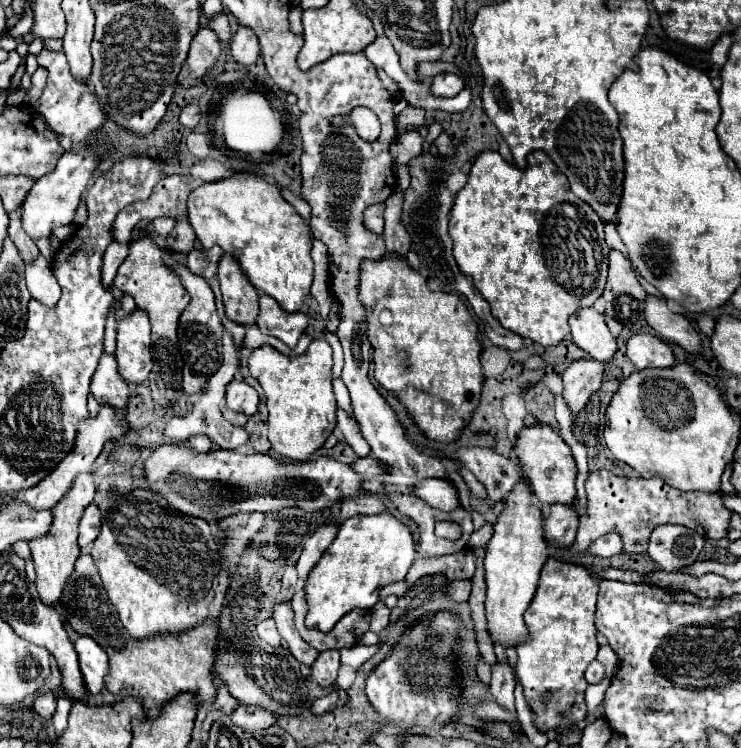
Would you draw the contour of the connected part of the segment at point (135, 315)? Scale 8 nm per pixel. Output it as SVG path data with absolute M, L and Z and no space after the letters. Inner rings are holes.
M135 308L117 324L115 358L119 364L119 374L129 384L141 384L151 372L153 360L149 352L149 334L149 316L141 308Z

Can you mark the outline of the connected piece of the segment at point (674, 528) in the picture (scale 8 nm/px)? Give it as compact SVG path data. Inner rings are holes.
M661 524L651 532L647 554L661 566L661 570L681 572L697 560L703 542L705 540L689 528L679 524Z

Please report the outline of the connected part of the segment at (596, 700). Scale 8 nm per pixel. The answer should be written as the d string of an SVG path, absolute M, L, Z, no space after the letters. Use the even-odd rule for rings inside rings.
M605 676L603 682L599 682L597 686L589 686L589 688L587 688L585 700L587 700L587 708L589 708L589 710L595 710L595 708L601 704L601 700L603 700L603 696L605 696L605 690L607 690L609 682L611 682L611 678Z

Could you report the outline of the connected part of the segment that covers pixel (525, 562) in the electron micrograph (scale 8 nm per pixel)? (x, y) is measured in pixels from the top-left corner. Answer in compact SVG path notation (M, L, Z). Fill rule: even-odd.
M519 480L505 500L505 508L497 518L495 534L487 544L485 570L487 570L487 600L485 614L489 622L489 634L503 646L517 646L527 638L523 614L537 590L539 572L549 558L547 544L543 540L543 514L533 504L533 490L527 480Z

